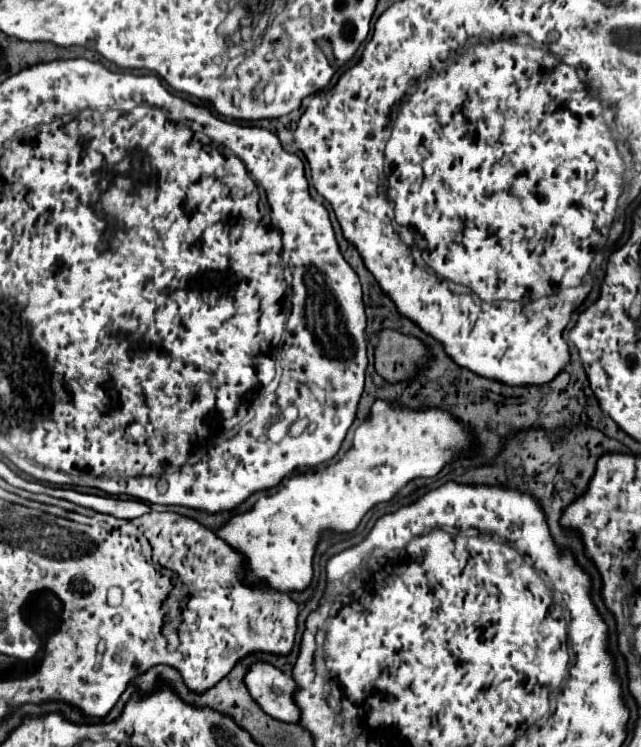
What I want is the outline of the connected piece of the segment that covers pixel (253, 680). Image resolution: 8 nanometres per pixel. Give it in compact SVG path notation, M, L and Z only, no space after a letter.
M256 662L246 674L246 684L252 698L272 718L288 724L300 722L300 708L294 700L296 682L278 668L266 662Z

